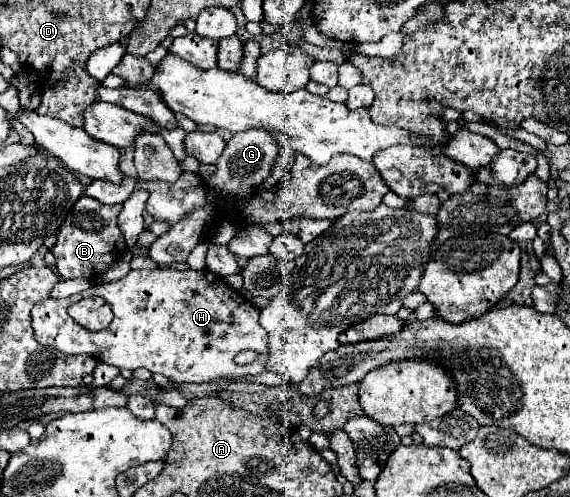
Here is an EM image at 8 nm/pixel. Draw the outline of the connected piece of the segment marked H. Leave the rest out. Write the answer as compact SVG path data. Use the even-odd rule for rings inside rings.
M131 270L121 280L91 286L69 298L47 298L35 304L31 326L41 346L65 356L89 354L121 370L147 368L177 384L259 376L267 370L269 360L267 332L259 326L259 308L207 270ZM89 296L105 298L113 310L113 322L95 334L83 334L83 328L67 314L69 304ZM241 350L257 350L259 358L253 364L239 366L235 356Z

